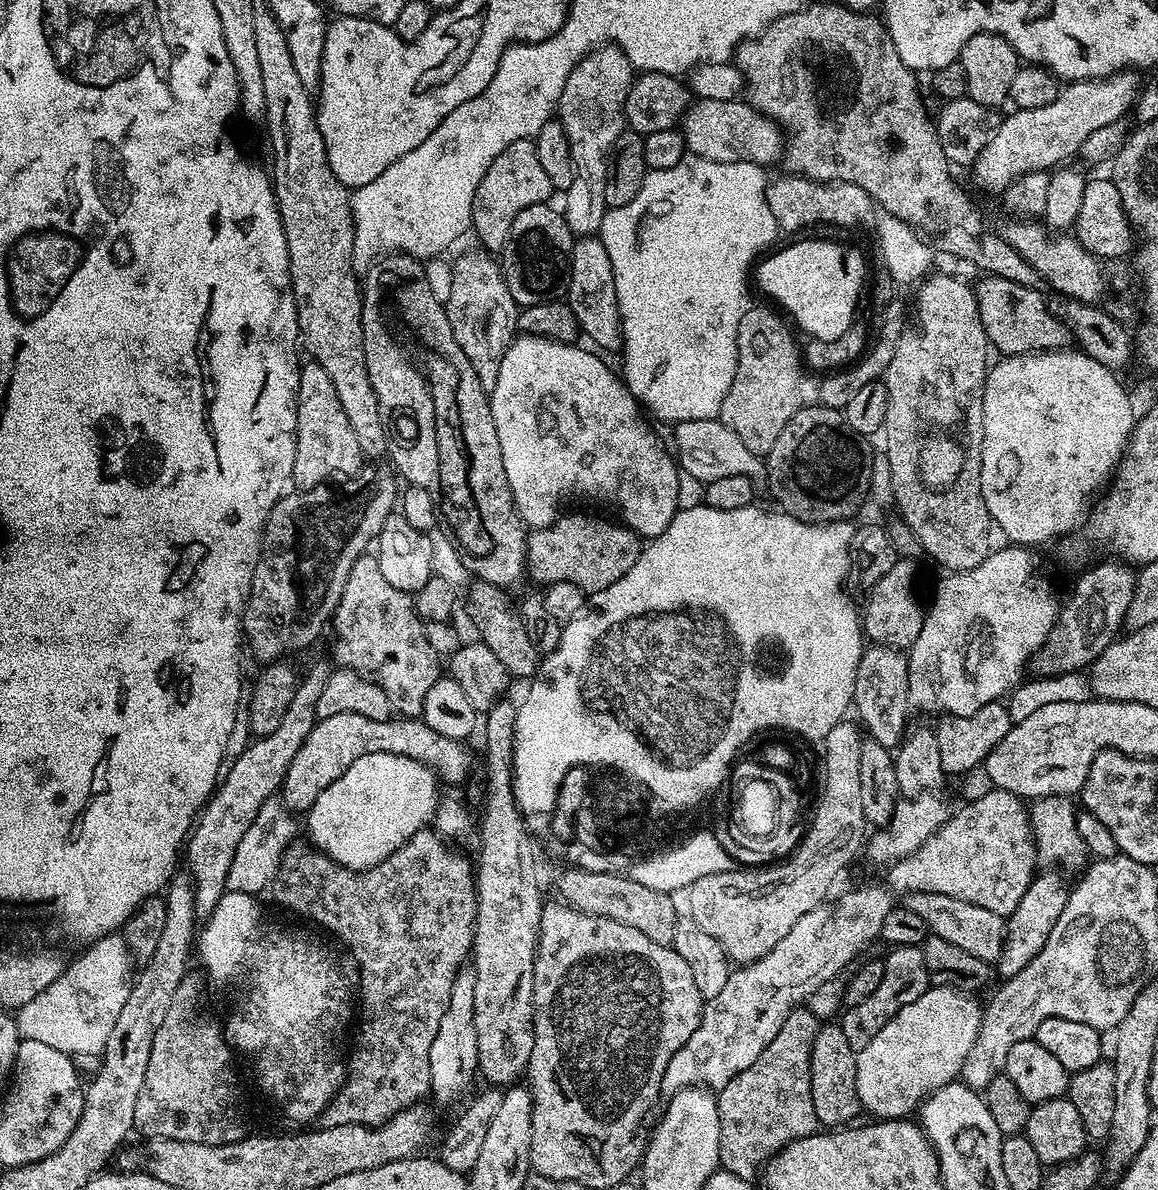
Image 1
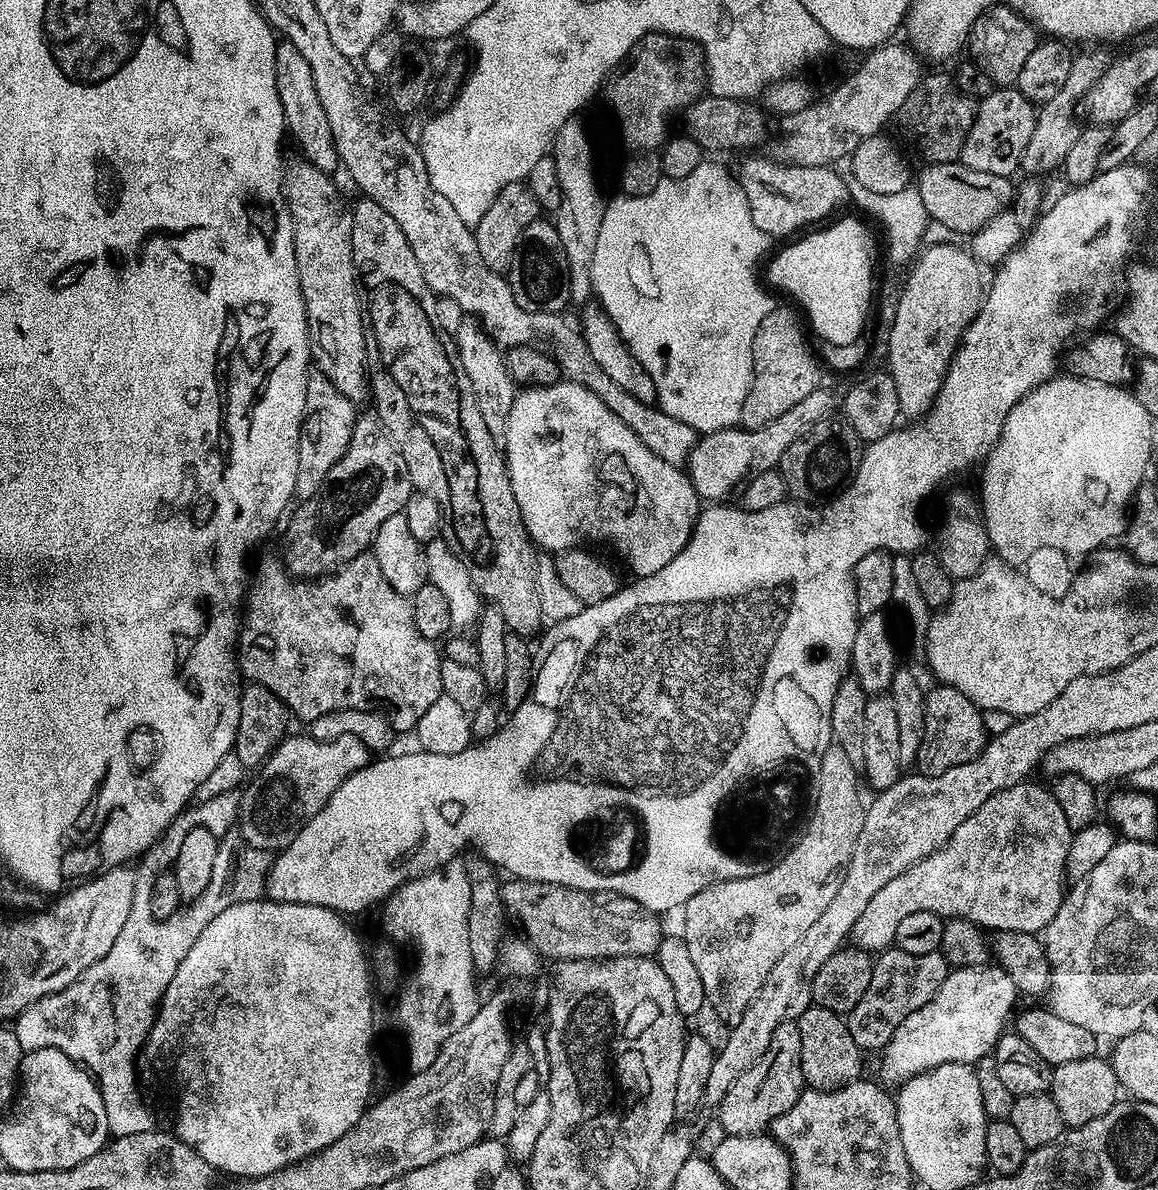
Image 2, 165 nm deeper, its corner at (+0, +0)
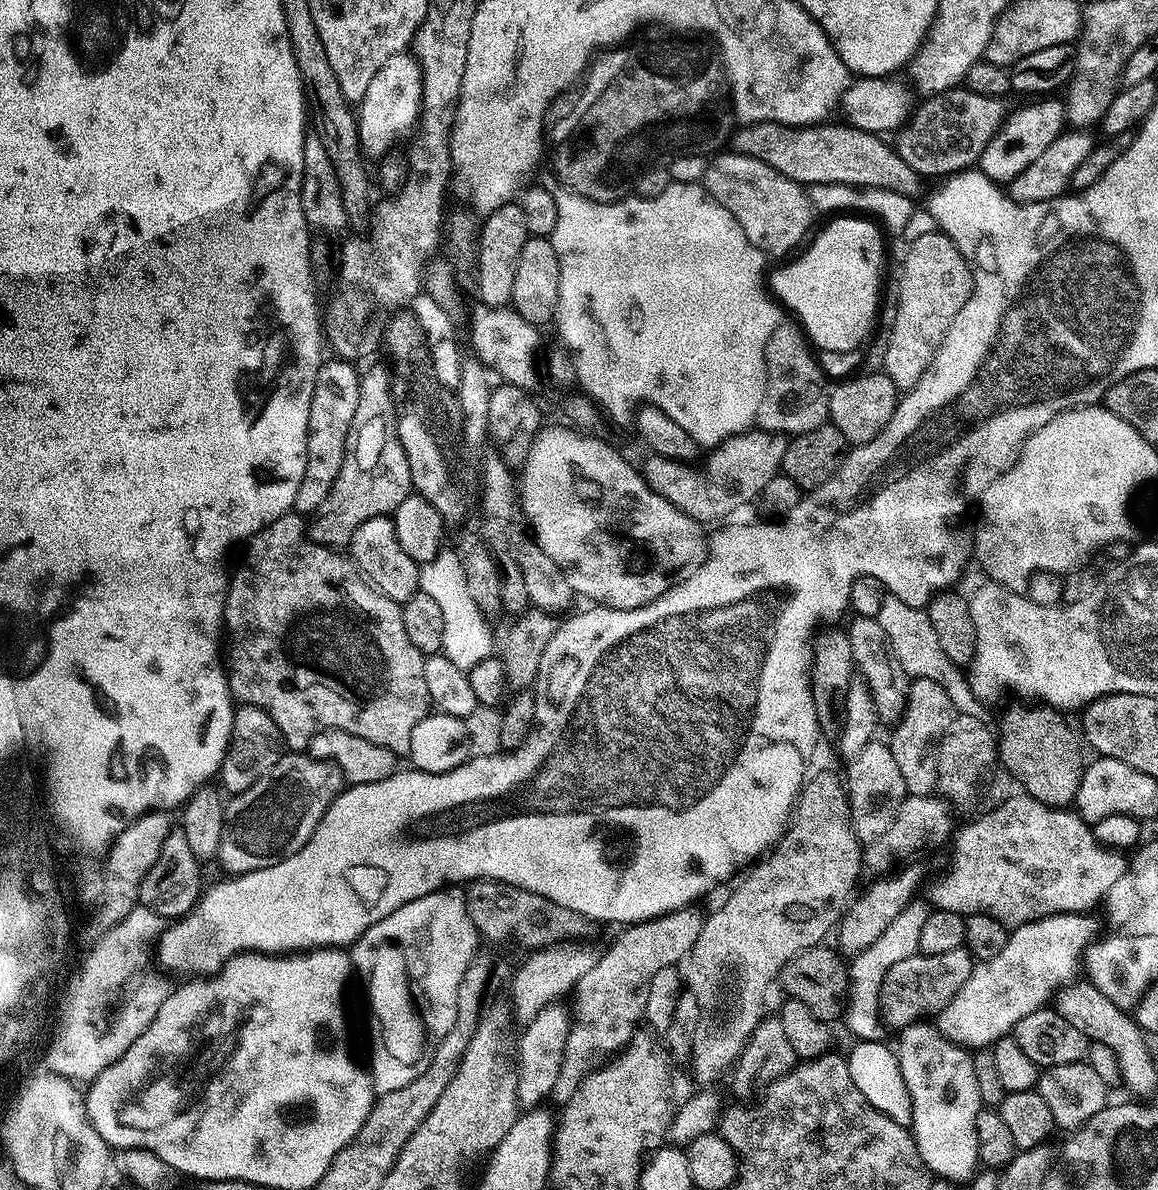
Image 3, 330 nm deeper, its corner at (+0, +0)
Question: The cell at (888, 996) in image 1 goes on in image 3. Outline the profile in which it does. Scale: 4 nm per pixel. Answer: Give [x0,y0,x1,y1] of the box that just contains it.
[879,946,973,1030]

